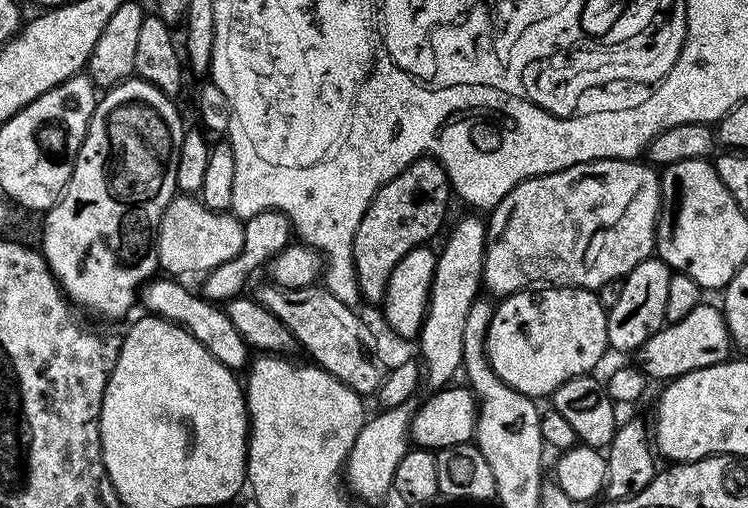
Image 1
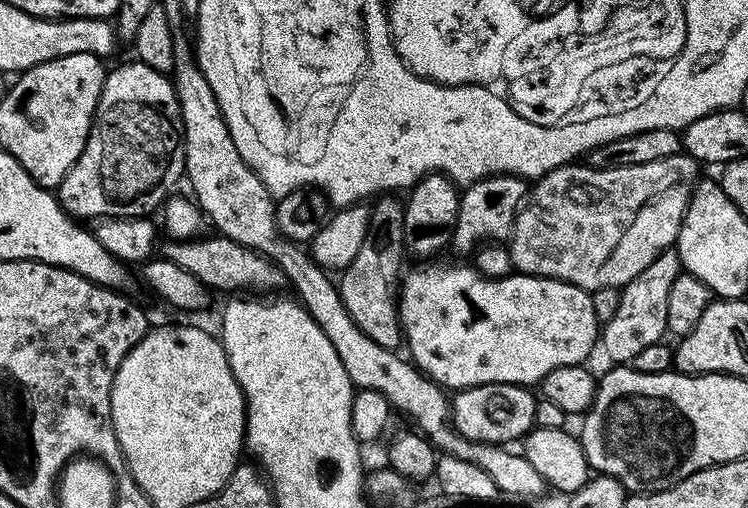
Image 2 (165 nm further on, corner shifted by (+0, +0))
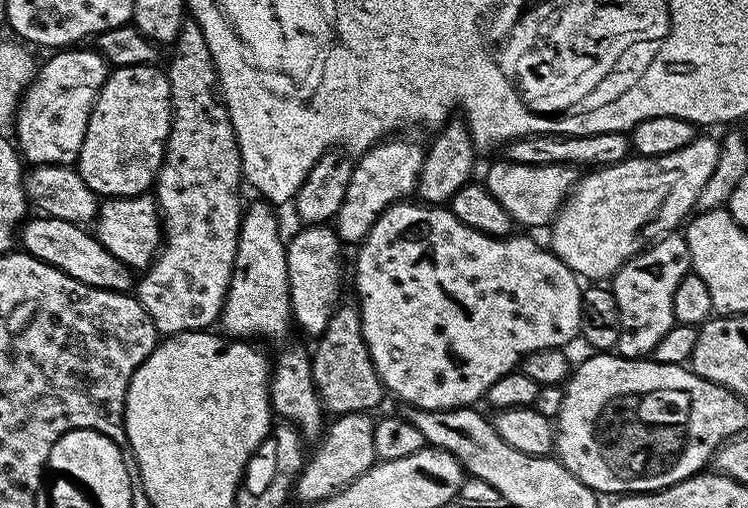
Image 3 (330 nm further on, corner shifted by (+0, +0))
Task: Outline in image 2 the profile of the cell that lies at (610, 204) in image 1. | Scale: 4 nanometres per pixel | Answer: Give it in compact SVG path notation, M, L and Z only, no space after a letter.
M681 154L662 158L662 162L646 162L646 166L598 170L589 168L584 162L573 162L550 170L531 185L516 214L512 235L506 244L513 269L526 276L561 280L589 294L599 288L623 288L638 278L658 254L675 245L688 209L688 199L698 183L696 168L697 161Z

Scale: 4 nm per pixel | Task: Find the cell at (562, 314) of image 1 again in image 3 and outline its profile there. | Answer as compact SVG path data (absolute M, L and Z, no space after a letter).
M401 202L390 206L384 213L378 218L378 222L374 222L374 226L370 226L370 234L366 234L366 238L360 241L356 252L356 297L354 297L355 303L360 309L360 317L362 318L362 338L366 338L366 346L370 350L370 358L374 362L374 370L378 374L381 384L389 393L392 392L401 400L404 404L409 404L409 409L415 410L421 408L427 412L449 412L455 408L467 408L475 405L475 400L483 401L488 395L490 386L494 386L494 382L498 382L498 378L502 378L507 372L513 371L523 361L524 357L534 354L538 350L546 350L547 348L564 348L568 346L568 343L573 339L574 341L580 335L580 294L582 291L581 281L578 279L576 273L572 272L563 264L562 261L557 258L555 254L551 252L547 247L544 248L540 244L535 244L531 240L531 235L513 234L510 236L488 236L485 232L479 232L478 230L470 230L470 226L465 226L463 222L458 222L458 218L454 218L451 207L448 206L433 206L425 204L423 202Z

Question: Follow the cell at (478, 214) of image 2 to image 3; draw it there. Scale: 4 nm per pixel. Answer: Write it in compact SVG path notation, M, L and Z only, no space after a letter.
M497 159L497 164L488 168L488 173L482 176L482 183L485 184L494 198L506 206L506 214L521 229L540 228L551 225L556 219L556 213L563 206L568 195L576 186L578 172L573 165L555 164L554 166L522 166L509 160Z

